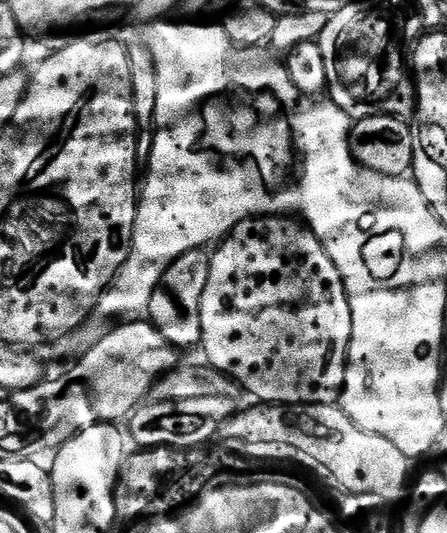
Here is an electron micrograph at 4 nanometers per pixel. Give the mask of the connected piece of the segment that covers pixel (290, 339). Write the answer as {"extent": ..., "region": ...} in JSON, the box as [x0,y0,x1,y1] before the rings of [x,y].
{"extent":[199,216,352,404],"region":[[[257,216],[244,220],[228,233],[211,253],[210,278],[206,278],[206,290],[202,290],[200,309],[202,310],[202,334],[199,347],[204,348],[203,359],[212,368],[235,380],[245,393],[253,396],[253,401],[262,404],[336,404],[340,392],[344,389],[348,351],[350,350],[350,334],[352,319],[350,318],[350,298],[346,294],[346,286],[342,274],[338,274],[338,266],[330,262],[330,254],[318,242],[316,235],[299,219],[283,216]]]}

